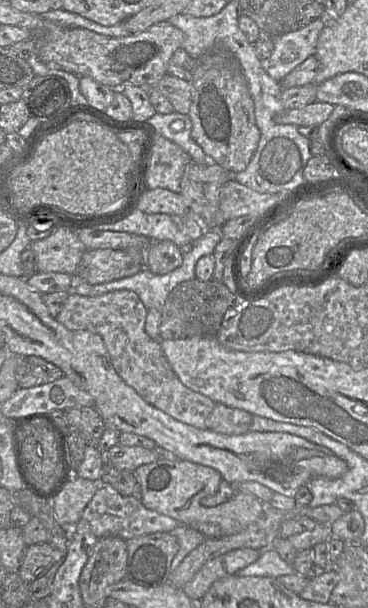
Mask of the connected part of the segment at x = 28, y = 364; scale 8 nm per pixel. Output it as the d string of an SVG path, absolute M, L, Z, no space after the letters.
M34 355L19 357L16 379L21 388L50 383L63 376L64 373L59 367L43 358Z

